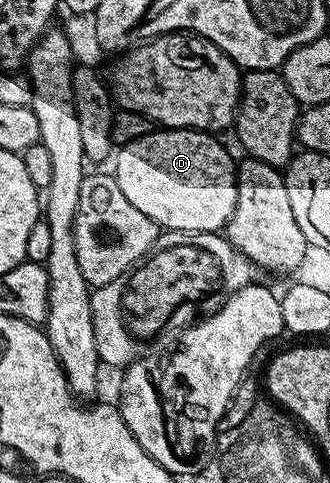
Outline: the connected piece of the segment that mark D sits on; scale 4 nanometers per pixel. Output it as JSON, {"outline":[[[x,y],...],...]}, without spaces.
{"outline":[[[164,128],[123,145],[114,156],[114,175],[122,194],[161,229],[220,232],[234,214],[238,164],[212,136],[195,128]]]}

